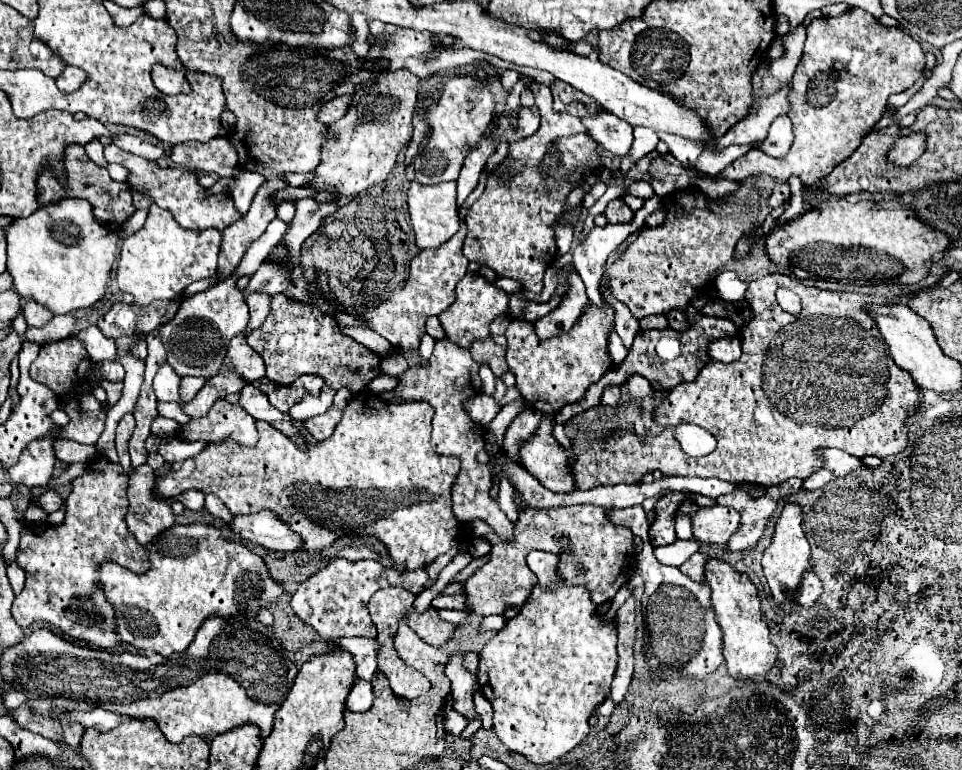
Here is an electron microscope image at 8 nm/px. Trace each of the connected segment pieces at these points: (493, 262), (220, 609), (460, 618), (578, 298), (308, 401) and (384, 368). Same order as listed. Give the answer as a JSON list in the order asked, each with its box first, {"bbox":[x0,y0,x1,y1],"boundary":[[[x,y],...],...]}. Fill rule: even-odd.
[{"bbox":[463,133,599,293],"boundary":[[[579,133],[579,135],[573,135],[573,137],[567,137],[567,139],[559,139],[559,143],[557,143],[557,155],[549,155],[549,157],[545,157],[545,165],[549,165],[549,167],[555,167],[557,163],[561,163],[561,169],[559,171],[555,171],[549,179],[543,179],[541,177],[541,171],[539,169],[529,169],[529,167],[525,167],[525,171],[521,169],[519,171],[519,175],[515,175],[509,183],[499,183],[499,179],[495,177],[491,177],[489,175],[489,179],[487,179],[487,187],[485,187],[485,191],[483,191],[483,195],[467,209],[467,215],[465,215],[465,223],[467,223],[467,237],[465,237],[465,243],[463,243],[463,255],[469,259],[469,261],[477,261],[477,263],[481,263],[481,265],[487,265],[487,267],[491,267],[499,277],[511,277],[511,279],[517,279],[517,281],[521,281],[523,283],[523,287],[525,289],[529,289],[529,291],[533,291],[533,293],[541,293],[541,289],[543,289],[543,273],[545,273],[545,269],[553,263],[553,259],[555,259],[555,255],[557,255],[557,247],[555,247],[555,237],[553,237],[553,225],[559,221],[559,217],[561,217],[561,223],[567,223],[567,225],[575,225],[575,221],[577,221],[577,215],[579,215],[579,209],[575,209],[575,211],[565,211],[565,197],[567,197],[567,193],[577,185],[577,183],[581,183],[581,179],[585,177],[585,175],[589,175],[589,173],[593,173],[593,171],[597,171],[599,169],[599,157],[595,155],[595,149],[597,149],[599,145],[589,137],[589,135],[585,135],[585,133]],[[577,165],[585,165],[587,169],[585,169],[585,175],[575,175],[575,179],[573,179],[573,183],[567,183],[565,181],[565,175],[567,175],[567,171],[571,169],[571,167],[577,167]]]},{"bbox":[99,525,285,657],"boundary":[[[173,525],[171,529],[163,531],[153,541],[153,545],[147,547],[147,551],[151,559],[151,569],[143,575],[135,575],[133,571],[111,561],[99,567],[101,587],[117,613],[117,633],[121,635],[123,643],[135,647],[137,651],[153,651],[163,657],[185,651],[205,619],[215,615],[225,619],[255,619],[261,607],[277,603],[277,599],[285,593],[285,587],[281,583],[275,583],[275,579],[267,571],[265,561],[259,555],[255,555],[241,543],[223,539],[221,531],[213,525]]]},{"bbox":[438,609,469,625],"boundary":[[[438,609],[439,616],[453,625],[465,625],[468,623],[469,613],[466,610],[447,610],[447,609]]]},{"bbox":[533,271,589,339],"boundary":[[[571,271],[569,273],[569,291],[563,297],[561,305],[555,311],[539,317],[533,323],[535,331],[537,331],[537,337],[539,339],[551,339],[555,335],[567,333],[577,323],[577,319],[581,315],[581,309],[587,301],[589,299],[587,299],[585,285],[583,285],[581,277],[577,275],[577,271]]]},{"bbox":[289,385,335,421],"boundary":[[[325,385],[325,387],[321,387],[319,395],[305,395],[299,403],[295,403],[289,409],[289,415],[295,421],[307,419],[307,417],[315,417],[315,415],[323,415],[331,407],[333,397],[335,397],[335,391]]]},{"bbox":[381,355,407,375],"boundary":[[[391,355],[381,361],[381,373],[387,375],[401,375],[407,369],[407,361],[403,355]]]}]

